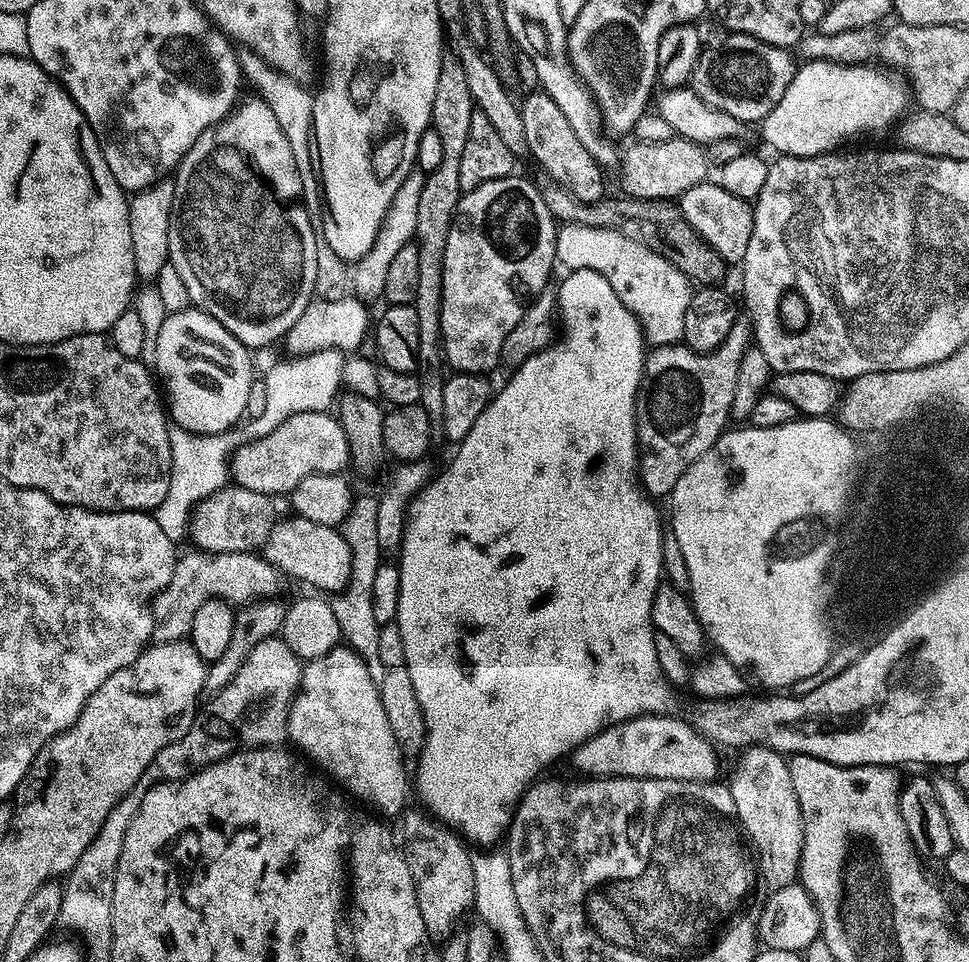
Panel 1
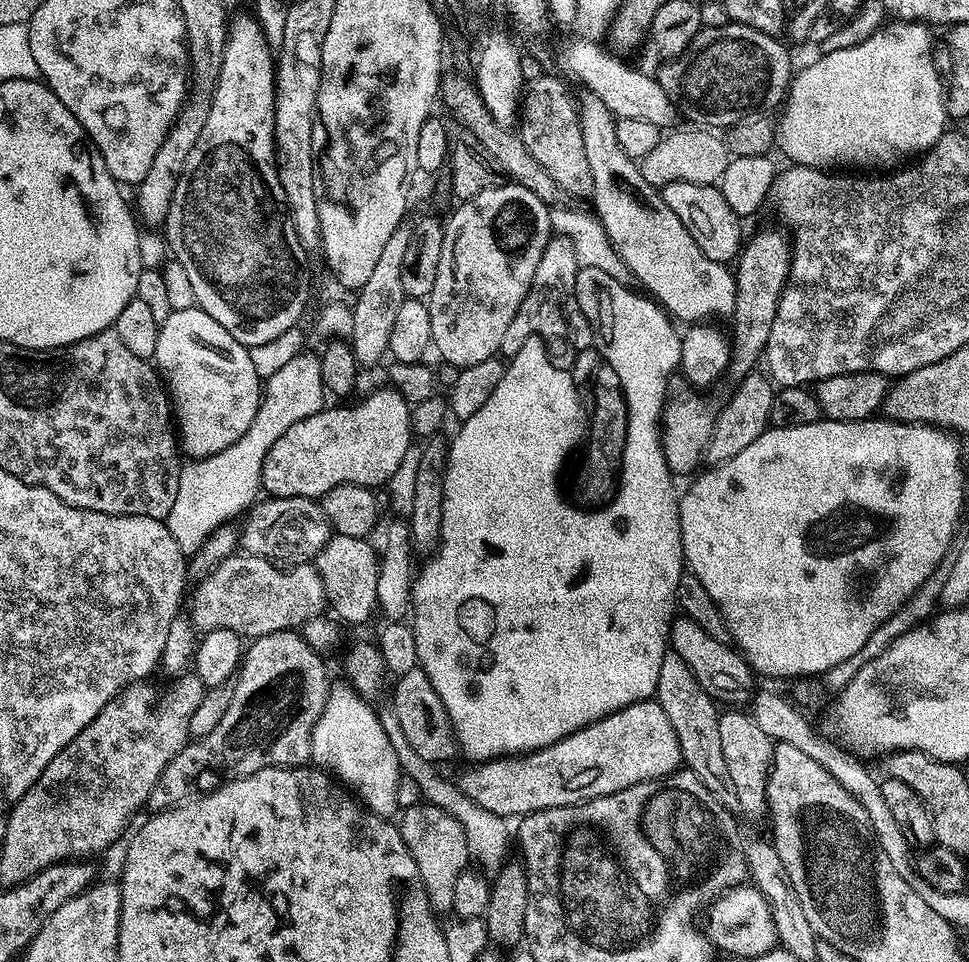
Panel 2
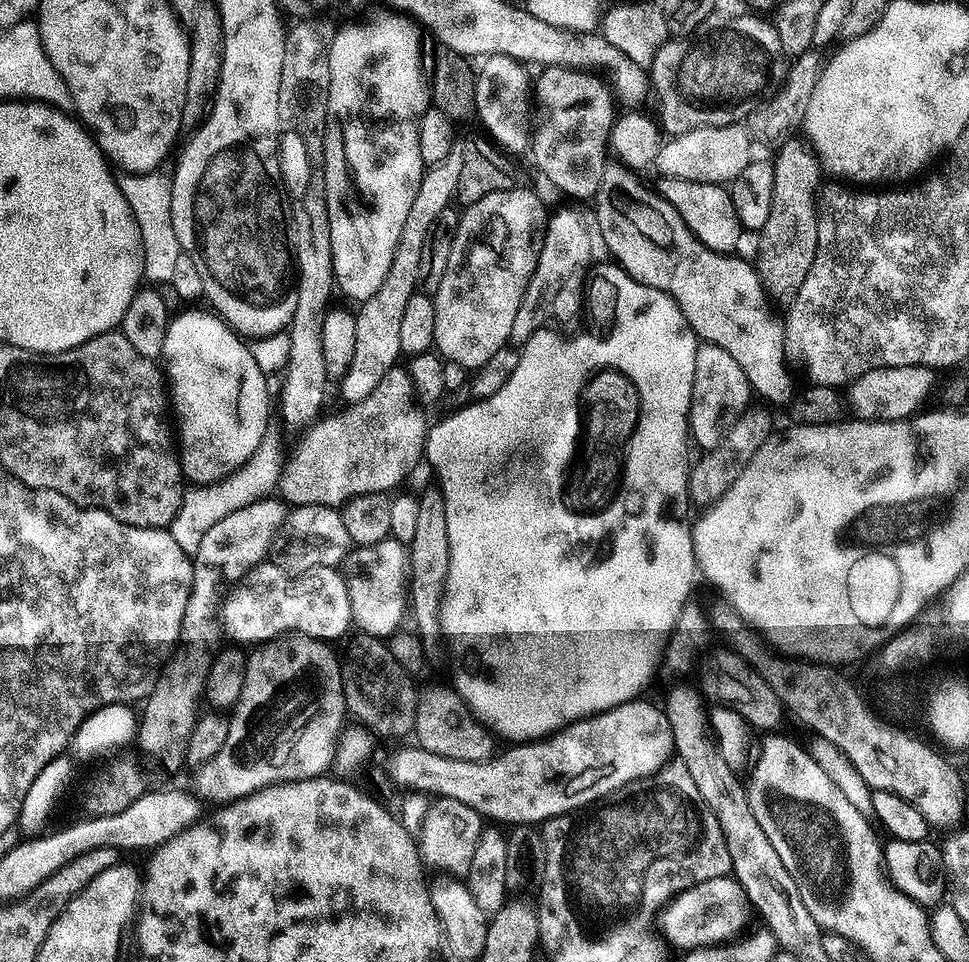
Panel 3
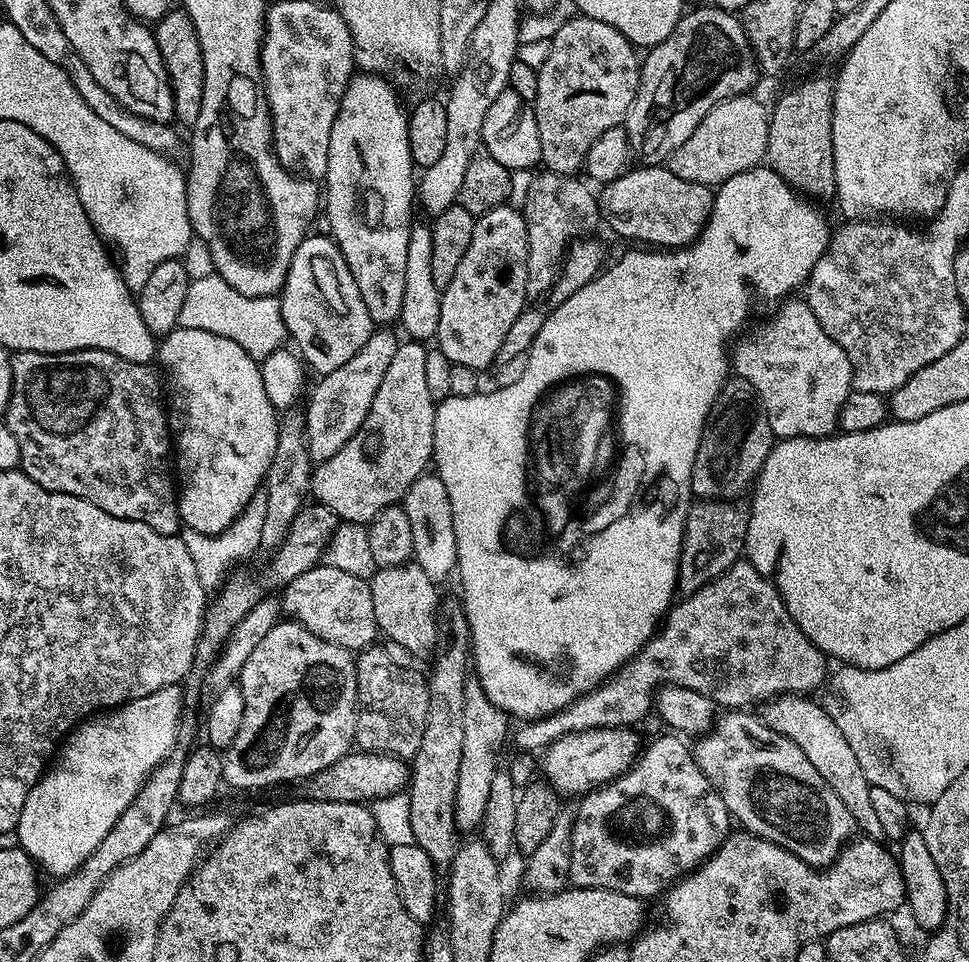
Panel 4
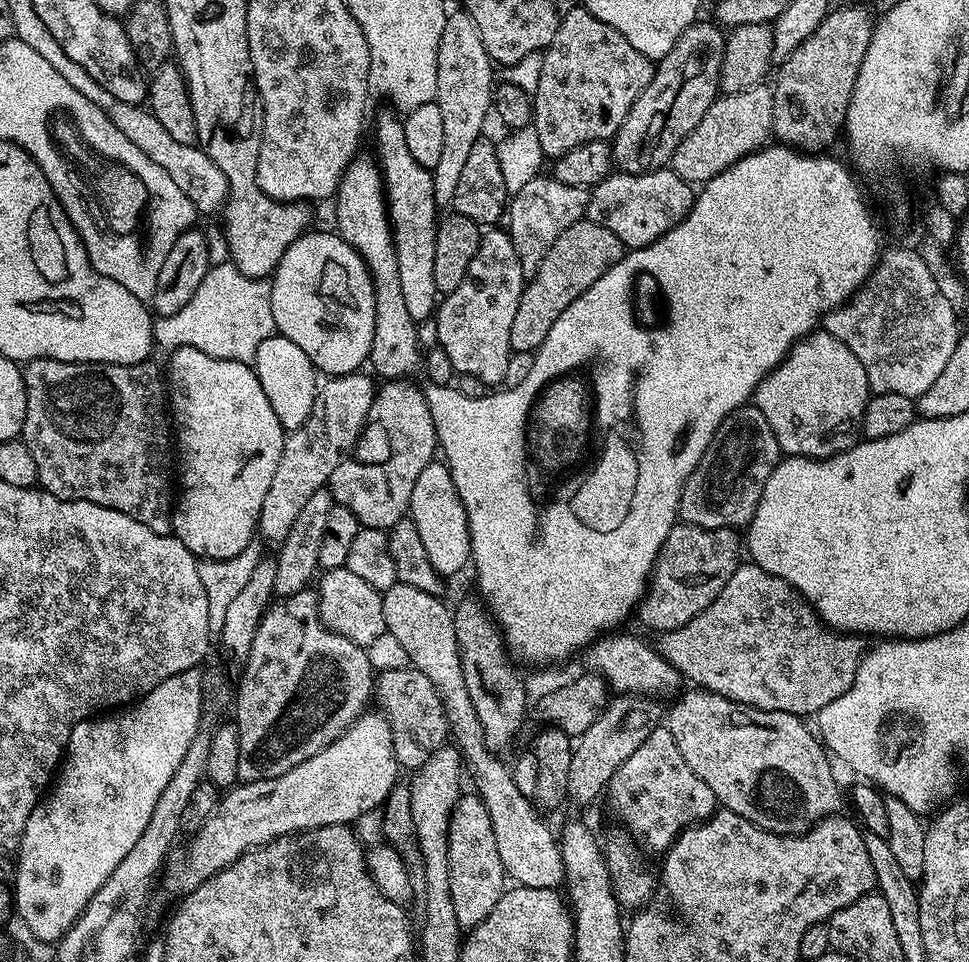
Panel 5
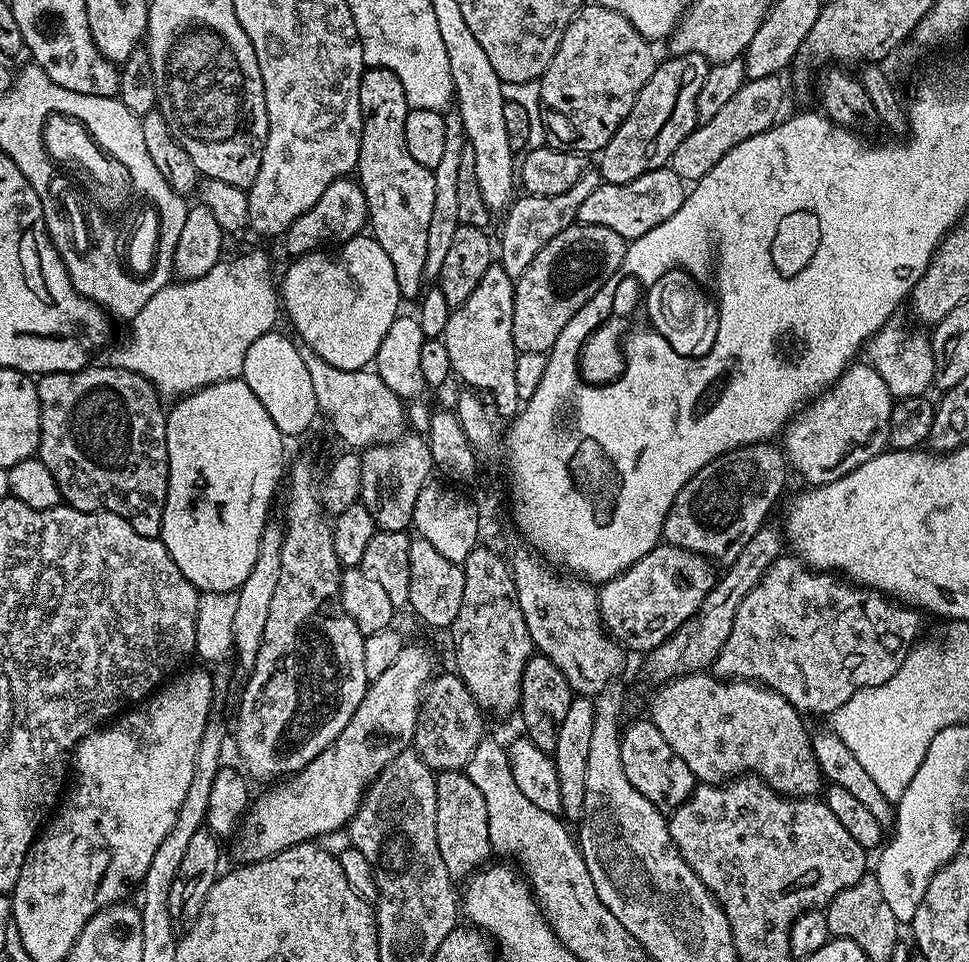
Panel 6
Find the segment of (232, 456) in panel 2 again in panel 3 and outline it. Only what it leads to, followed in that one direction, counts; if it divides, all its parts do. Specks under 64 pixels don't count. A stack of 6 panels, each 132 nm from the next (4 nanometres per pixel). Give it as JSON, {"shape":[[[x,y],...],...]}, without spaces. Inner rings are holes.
{"shape":[[[269,434],[265,436],[252,457],[227,479],[209,486],[189,487],[184,493],[182,506],[170,525],[174,542],[182,546],[186,555],[195,557],[198,546],[202,542],[202,536],[210,530],[210,526],[214,526],[216,522],[222,522],[222,518],[226,518],[228,514],[234,514],[236,510],[242,510],[244,506],[269,499],[277,491],[285,460],[285,456],[280,454],[279,438],[275,434]]]}

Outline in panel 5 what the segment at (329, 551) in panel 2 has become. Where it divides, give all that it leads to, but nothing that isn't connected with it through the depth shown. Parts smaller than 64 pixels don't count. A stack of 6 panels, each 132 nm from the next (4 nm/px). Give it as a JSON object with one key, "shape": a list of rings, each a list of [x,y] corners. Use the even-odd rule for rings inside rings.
{"shape":[[[397,582],[382,594],[382,614],[386,617],[388,632],[405,648],[409,665],[426,674],[434,690],[438,690],[467,779],[468,776],[472,779],[475,795],[490,810],[490,826],[494,826],[494,842],[498,842],[505,873],[511,879],[513,876],[521,888],[559,889],[564,884],[564,867],[557,833],[543,820],[536,804],[518,790],[513,769],[507,768],[496,757],[499,755],[486,746],[482,722],[478,722],[478,712],[466,691],[466,674],[462,674],[462,658],[454,638],[453,609],[447,608],[444,602],[439,596],[418,590],[418,586]]]}

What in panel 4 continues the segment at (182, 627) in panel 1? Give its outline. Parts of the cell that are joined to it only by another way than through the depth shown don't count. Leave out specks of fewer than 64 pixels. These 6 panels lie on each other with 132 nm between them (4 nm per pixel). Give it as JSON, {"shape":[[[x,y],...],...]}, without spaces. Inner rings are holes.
{"shape":[[[317,566],[284,585],[282,608],[291,619],[309,628],[318,638],[349,650],[363,650],[378,636],[374,598],[370,598],[368,586],[369,581],[354,578],[354,574],[346,570]]]}

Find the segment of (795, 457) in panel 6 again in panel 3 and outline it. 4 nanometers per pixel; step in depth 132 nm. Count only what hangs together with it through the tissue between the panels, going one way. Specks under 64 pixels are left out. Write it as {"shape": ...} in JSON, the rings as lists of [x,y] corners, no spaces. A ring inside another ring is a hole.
{"shape":[[[612,162],[607,165],[602,174],[602,186],[596,191],[594,197],[594,205],[596,204],[596,216],[594,216],[594,223],[600,227],[600,233],[604,239],[604,246],[609,256],[615,263],[619,264],[624,269],[626,274],[630,274],[630,278],[634,278],[638,282],[642,282],[648,286],[654,286],[675,297],[676,304],[682,310],[686,322],[694,331],[697,337],[705,344],[713,344],[714,346],[722,346],[722,350],[726,350],[726,354],[730,354],[734,358],[734,362],[738,362],[738,366],[742,366],[742,374],[746,374],[746,378],[750,382],[753,393],[757,397],[760,396],[764,400],[769,400],[772,404],[788,404],[792,400],[792,372],[788,369],[788,360],[784,357],[784,344],[786,345],[786,324],[783,319],[780,320],[772,313],[773,301],[770,299],[768,292],[762,281],[760,275],[756,273],[755,267],[751,263],[748,264],[740,257],[740,254],[729,254],[726,252],[715,252],[710,250],[704,243],[702,243],[697,236],[690,231],[686,226],[686,222],[682,222],[682,218],[674,206],[670,206],[668,202],[661,199],[655,192],[647,192],[646,189],[640,185],[641,177],[631,169],[624,167],[618,162]]]}

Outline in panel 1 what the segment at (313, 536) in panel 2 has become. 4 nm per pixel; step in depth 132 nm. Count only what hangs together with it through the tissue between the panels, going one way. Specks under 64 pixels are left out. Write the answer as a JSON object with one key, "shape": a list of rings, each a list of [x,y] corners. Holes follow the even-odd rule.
{"shape":[[[225,486],[200,501],[190,513],[190,540],[205,552],[246,552],[259,549],[272,527],[286,512],[284,496],[258,494],[254,490]]]}

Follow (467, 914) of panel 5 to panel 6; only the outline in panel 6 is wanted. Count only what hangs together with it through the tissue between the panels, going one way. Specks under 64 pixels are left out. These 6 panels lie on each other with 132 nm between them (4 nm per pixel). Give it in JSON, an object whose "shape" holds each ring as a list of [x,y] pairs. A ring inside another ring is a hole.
{"shape":[[[467,771],[436,773],[436,833],[438,854],[442,854],[442,862],[446,862],[453,881],[467,881],[473,872],[489,863],[493,851],[486,802],[478,786],[470,782]]]}

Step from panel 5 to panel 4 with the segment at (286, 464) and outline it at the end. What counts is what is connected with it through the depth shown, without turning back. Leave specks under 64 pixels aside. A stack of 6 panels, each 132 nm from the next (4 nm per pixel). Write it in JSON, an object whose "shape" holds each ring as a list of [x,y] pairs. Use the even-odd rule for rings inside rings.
{"shape":[[[373,330],[365,345],[348,362],[343,363],[338,370],[321,375],[312,393],[307,393],[308,408],[303,409],[304,441],[308,447],[308,457],[313,462],[334,458],[334,454],[346,446],[362,422],[366,422],[374,394],[380,392],[382,378],[386,378],[386,369],[394,358],[398,343],[398,337],[388,331],[392,330]]]}

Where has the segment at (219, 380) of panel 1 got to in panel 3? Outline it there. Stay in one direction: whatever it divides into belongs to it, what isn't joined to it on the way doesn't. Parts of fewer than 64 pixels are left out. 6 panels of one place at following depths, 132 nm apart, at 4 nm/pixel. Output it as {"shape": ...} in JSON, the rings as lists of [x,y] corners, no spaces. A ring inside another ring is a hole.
{"shape":[[[208,312],[173,315],[168,321],[162,353],[162,368],[170,389],[170,408],[178,425],[180,471],[183,472],[185,481],[192,486],[209,486],[227,479],[252,457],[270,432],[267,375],[258,370],[258,362],[254,362],[251,347],[247,343],[243,344],[238,338],[240,336],[219,315]]]}

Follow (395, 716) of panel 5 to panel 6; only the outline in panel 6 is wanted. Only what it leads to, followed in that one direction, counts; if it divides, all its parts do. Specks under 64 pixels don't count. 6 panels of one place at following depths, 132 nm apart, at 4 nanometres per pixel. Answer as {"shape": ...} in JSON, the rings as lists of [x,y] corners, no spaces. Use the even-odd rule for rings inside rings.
{"shape":[[[449,670],[445,676],[439,676],[429,683],[420,701],[414,750],[433,772],[458,772],[467,769],[470,754],[486,739],[485,713],[459,674]]]}

